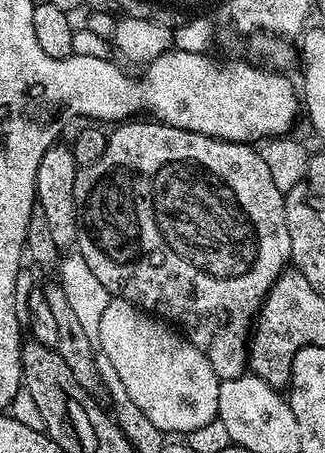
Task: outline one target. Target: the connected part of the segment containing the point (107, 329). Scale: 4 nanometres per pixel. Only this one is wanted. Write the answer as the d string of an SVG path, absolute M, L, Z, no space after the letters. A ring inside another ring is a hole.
M111 297L108 308L104 308L100 315L97 345L100 347L101 357L112 360L112 368L116 368L116 373L120 375L124 392L128 392L132 404L136 404L136 408L140 408L140 412L144 412L144 416L148 416L148 420L152 420L152 424L156 424L163 435L185 436L217 419L220 380L212 364L208 364L208 356L204 356L204 352L192 345L189 338L171 328L165 321L146 313L139 306L133 306L128 300Z

